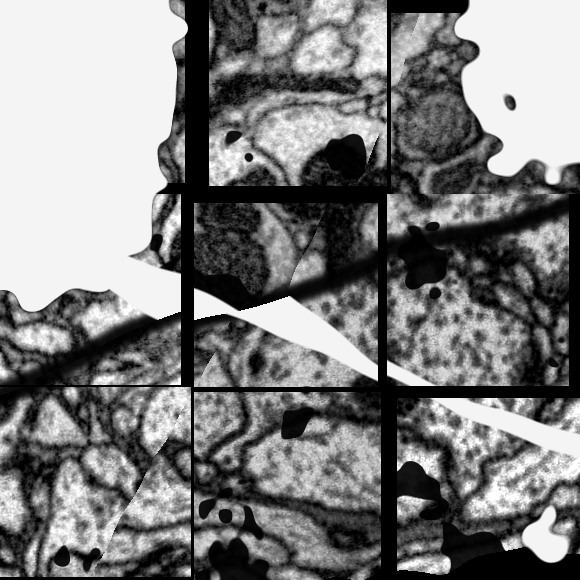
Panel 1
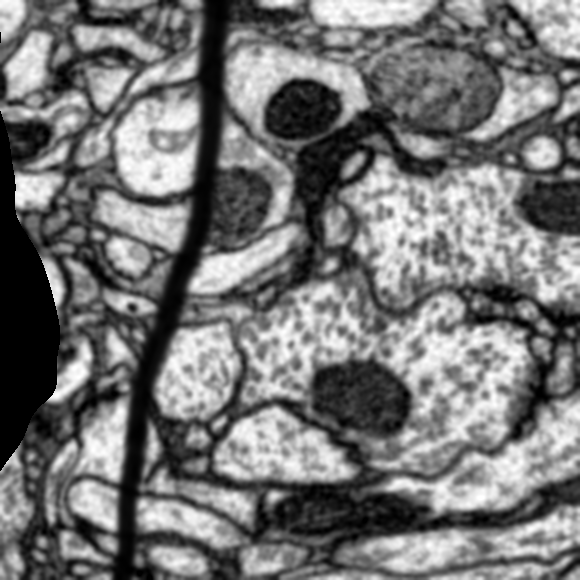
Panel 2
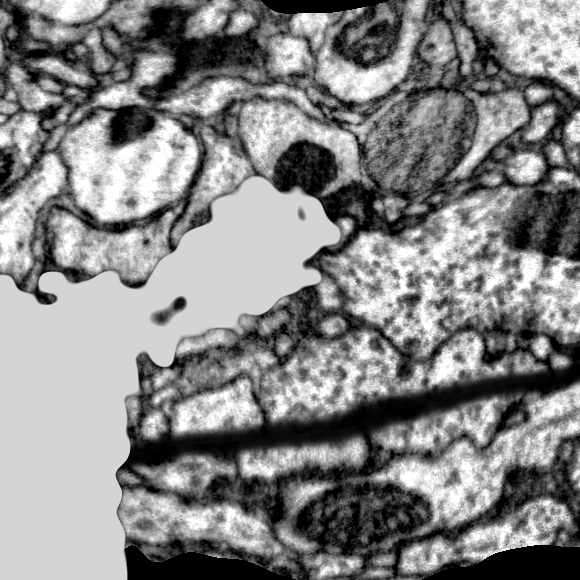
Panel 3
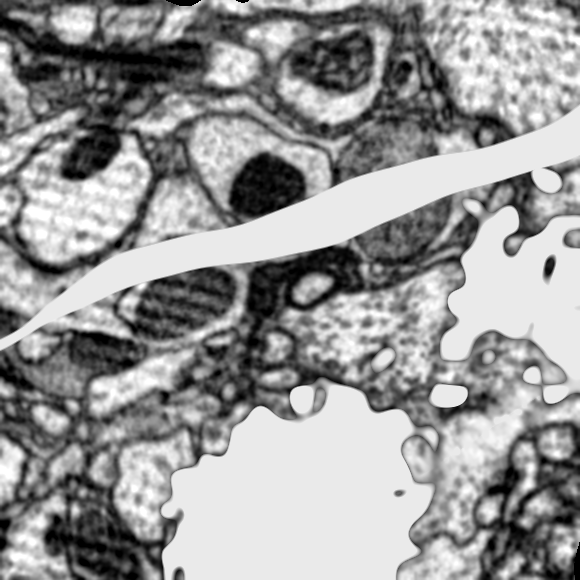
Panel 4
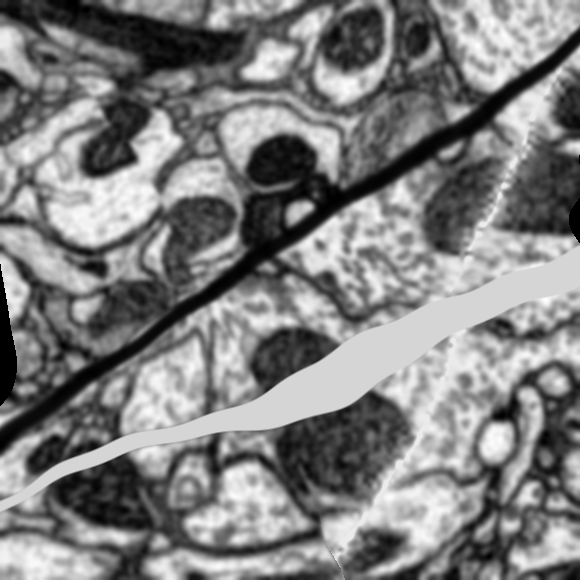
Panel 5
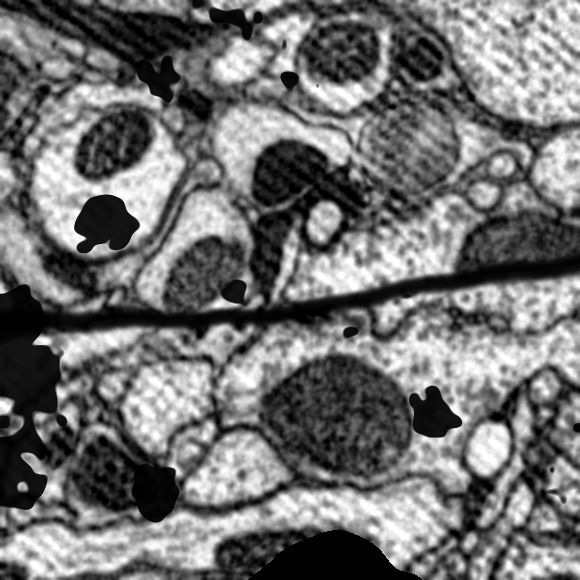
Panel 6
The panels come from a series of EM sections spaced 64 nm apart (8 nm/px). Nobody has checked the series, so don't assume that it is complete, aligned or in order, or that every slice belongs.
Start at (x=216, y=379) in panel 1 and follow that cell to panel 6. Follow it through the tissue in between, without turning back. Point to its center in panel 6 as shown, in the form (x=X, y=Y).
(x=161, y=399)

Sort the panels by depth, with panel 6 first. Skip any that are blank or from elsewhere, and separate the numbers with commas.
6, 5, 4, 3, 2, 1

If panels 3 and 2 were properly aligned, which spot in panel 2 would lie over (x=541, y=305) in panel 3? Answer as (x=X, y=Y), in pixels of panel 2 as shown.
(x=525, y=277)

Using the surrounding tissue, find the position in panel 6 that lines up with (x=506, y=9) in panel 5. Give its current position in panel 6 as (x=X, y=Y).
(x=532, y=37)

